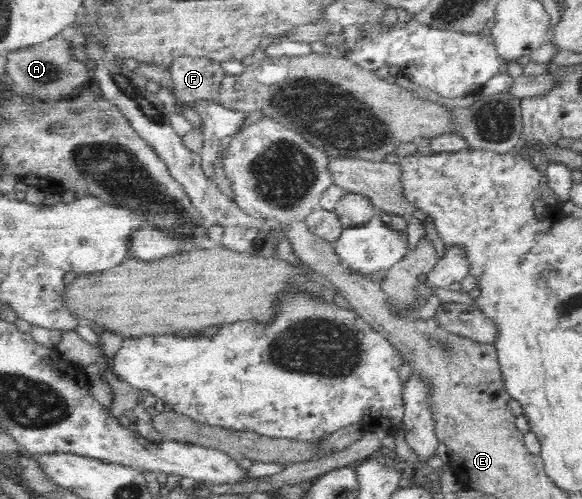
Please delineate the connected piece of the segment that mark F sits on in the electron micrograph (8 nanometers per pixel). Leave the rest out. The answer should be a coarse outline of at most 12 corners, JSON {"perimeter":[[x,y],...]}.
{"perimeter":[[181,55],[170,62],[177,114],[219,100],[218,62]]}

